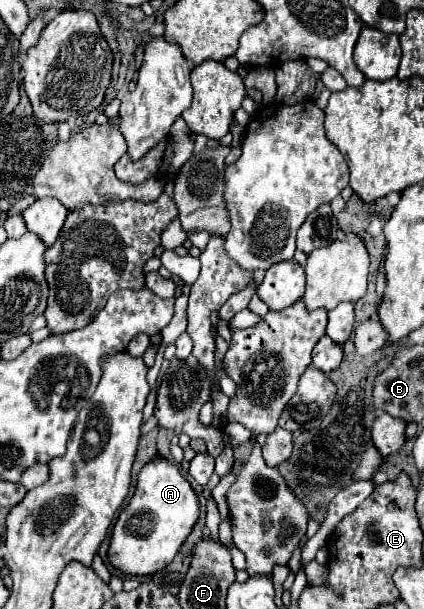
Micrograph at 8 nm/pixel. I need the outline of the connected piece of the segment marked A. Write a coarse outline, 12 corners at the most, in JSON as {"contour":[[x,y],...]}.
{"contour":[[149,461],[121,511],[109,561],[165,569],[199,519],[179,467]]}

